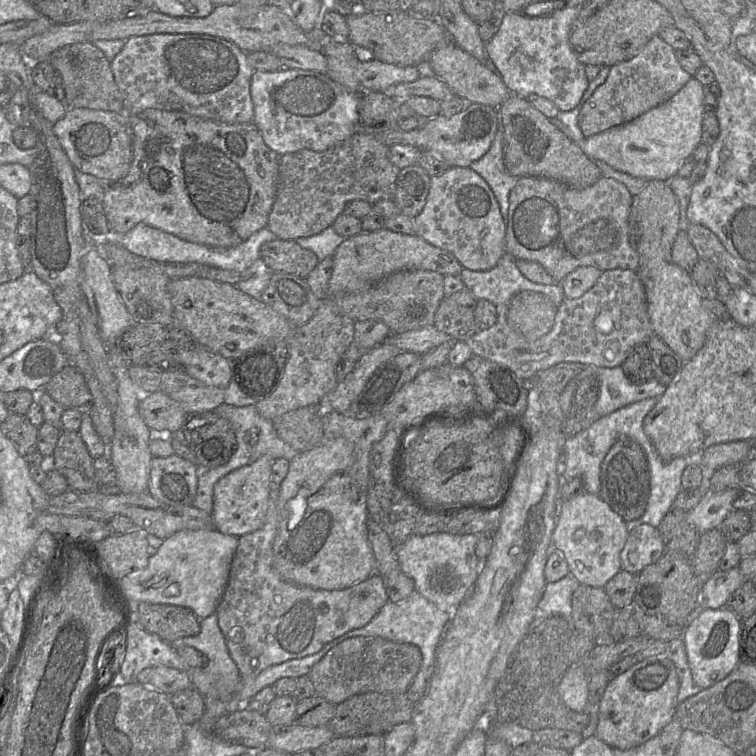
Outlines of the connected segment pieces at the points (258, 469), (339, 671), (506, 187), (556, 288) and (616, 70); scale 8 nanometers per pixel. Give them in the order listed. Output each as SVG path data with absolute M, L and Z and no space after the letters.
M263 455L256 461L222 477L214 486L214 528L223 534L241 537L262 528L265 523L271 492L271 468L275 459Z
M357 636L333 647L310 670L315 695L337 705L348 698L368 693L405 693L421 667L421 651L410 643L380 637Z
M498 128L488 151L469 166L489 185L499 204L504 220L508 216L509 193L521 177L510 175L503 159L503 132Z
M508 254L499 259L498 263L489 270L476 271L463 268L459 274L466 288L468 288L477 299L486 299L497 307L498 320L506 321L508 305L511 298L521 291L533 291L546 295L556 306L567 298L565 298L563 288L560 284L554 283L550 285L535 283L527 279L518 269L516 259Z
M656 35L647 42L636 56L610 67L606 81L594 91L592 96L583 105L578 115L579 127L584 137L588 138L616 126L628 123L654 107L668 101L677 94L691 78L694 77L687 73L677 61L675 50L660 36Z

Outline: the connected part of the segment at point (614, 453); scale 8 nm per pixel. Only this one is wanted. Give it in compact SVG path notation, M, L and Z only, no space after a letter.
M620 436L601 463L598 496L625 522L640 519L650 495L650 471L645 452L635 440Z

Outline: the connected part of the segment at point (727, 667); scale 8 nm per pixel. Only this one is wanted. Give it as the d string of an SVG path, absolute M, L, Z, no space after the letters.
M728 607L702 608L685 627L682 639L694 683L701 689L711 687L729 675L739 661L741 620Z

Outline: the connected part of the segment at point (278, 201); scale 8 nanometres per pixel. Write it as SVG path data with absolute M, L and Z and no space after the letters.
M354 132L350 137L343 140L342 142L336 144L335 146L325 150L325 151L312 151L309 149L301 149L295 152L286 153L279 157L279 172L278 172L278 189L275 201L273 203L271 212L269 214L268 223L266 228L268 228L278 239L282 240L296 240L301 237L309 237L320 233L329 226L332 226L335 219L343 213L345 205L353 200L363 200L369 202L373 205L378 200L389 199L394 200L395 190L396 190L396 179L399 174L399 169L395 166L388 158L388 147L378 141L375 136L371 134L364 134L359 132Z

